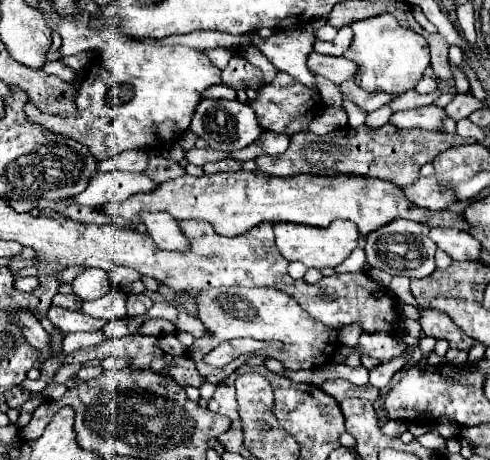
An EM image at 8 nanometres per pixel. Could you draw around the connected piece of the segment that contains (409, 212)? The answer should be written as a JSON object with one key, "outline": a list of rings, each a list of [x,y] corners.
{"outline":[[[236,171],[236,173],[216,173],[216,175],[204,175],[204,177],[192,177],[192,175],[182,175],[178,179],[166,181],[158,185],[152,193],[138,193],[128,197],[122,203],[110,203],[104,207],[112,217],[120,215],[124,219],[130,219],[134,223],[140,223],[140,211],[166,211],[174,219],[202,219],[214,225],[216,233],[220,235],[240,235],[252,227],[256,227],[262,221],[278,223],[278,221],[288,221],[288,223],[304,223],[304,225],[316,225],[316,227],[326,227],[334,219],[350,219],[358,225],[362,235],[368,235],[384,225],[388,225],[394,219],[412,219],[418,223],[424,223],[428,227],[456,227],[460,231],[470,231],[468,221],[464,217],[458,217],[456,213],[444,209],[444,211],[430,211],[412,205],[406,197],[404,191],[388,181],[380,181],[374,177],[348,177],[348,175],[336,175],[336,177],[320,177],[320,175],[294,175],[294,177],[266,177],[264,173],[250,173],[250,171]]]}

